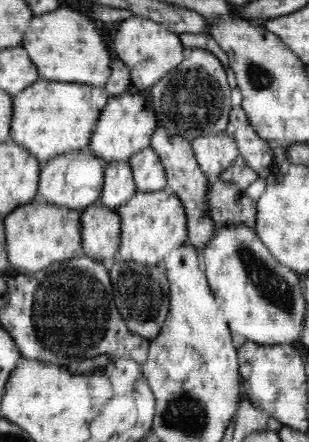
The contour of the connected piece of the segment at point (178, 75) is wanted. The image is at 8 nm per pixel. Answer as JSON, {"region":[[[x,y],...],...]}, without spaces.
{"region":[[[206,49],[183,50],[183,61],[151,86],[152,104],[159,125],[190,142],[225,131],[232,110],[231,88],[220,59]]]}

